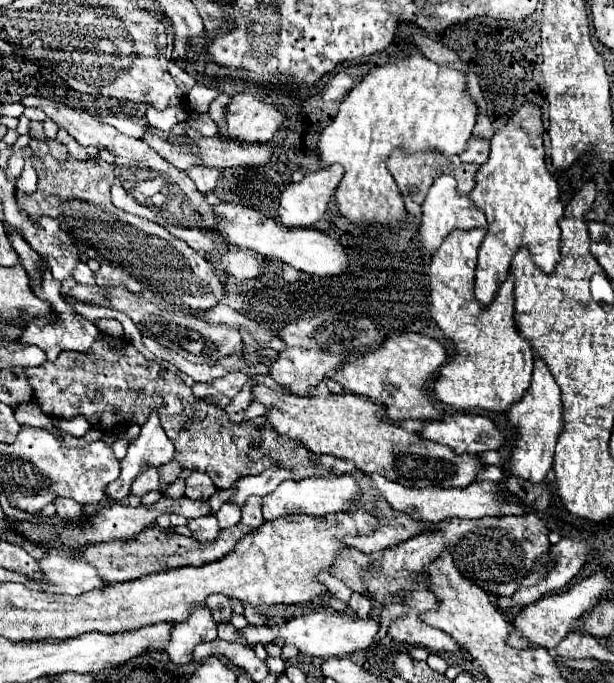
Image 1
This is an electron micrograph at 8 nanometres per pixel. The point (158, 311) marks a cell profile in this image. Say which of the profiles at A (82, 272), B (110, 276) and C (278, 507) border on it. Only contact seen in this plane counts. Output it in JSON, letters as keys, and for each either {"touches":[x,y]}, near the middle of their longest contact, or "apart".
{"A":{"touches":[86,284]},"B":{"touches":[120,286]},"C":"apart"}

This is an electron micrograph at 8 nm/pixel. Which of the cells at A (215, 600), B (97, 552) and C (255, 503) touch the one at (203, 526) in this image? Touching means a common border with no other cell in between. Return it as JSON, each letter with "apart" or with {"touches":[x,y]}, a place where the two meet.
{"A":"apart","B":{"touches":[207,540]},"C":"apart"}

